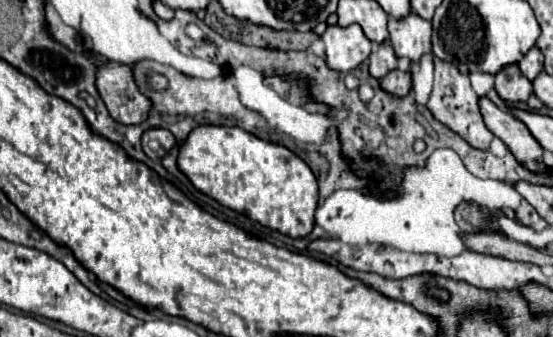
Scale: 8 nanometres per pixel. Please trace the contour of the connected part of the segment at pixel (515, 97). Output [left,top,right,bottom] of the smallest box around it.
[496,64,532,102]

